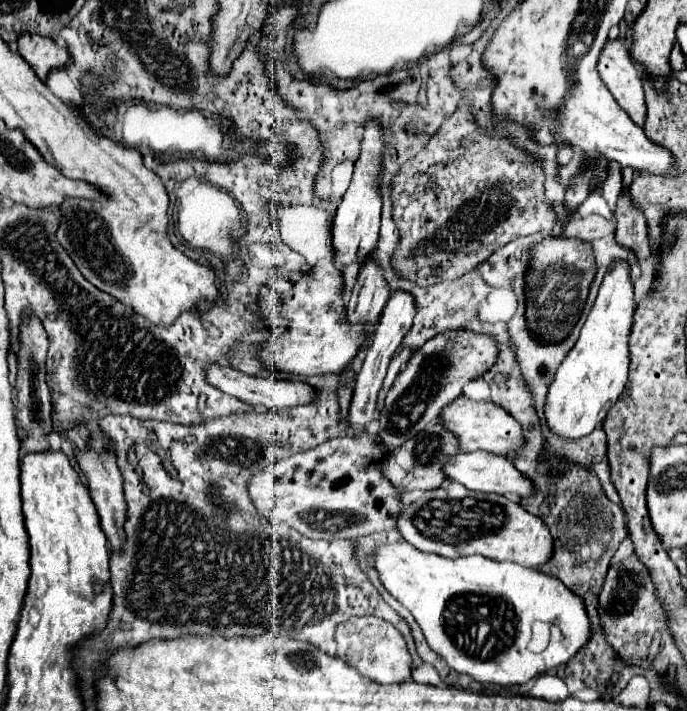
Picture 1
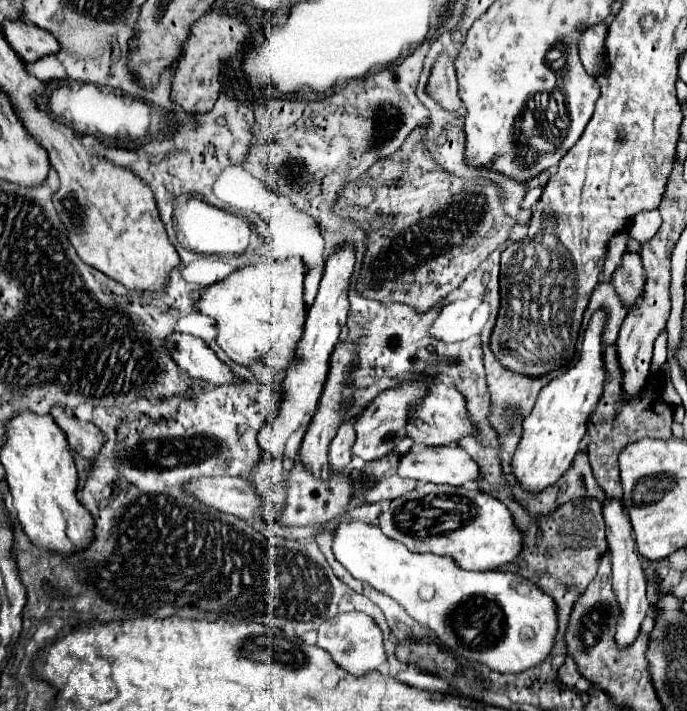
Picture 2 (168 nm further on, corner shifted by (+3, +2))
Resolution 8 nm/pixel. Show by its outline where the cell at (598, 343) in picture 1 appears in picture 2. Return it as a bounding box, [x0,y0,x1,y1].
[512,311,606,493]

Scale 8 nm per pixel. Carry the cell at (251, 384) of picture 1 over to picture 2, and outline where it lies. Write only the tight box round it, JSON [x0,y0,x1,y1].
[164,333,236,383]

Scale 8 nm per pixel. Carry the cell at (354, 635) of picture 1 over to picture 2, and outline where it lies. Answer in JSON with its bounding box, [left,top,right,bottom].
[316,613,386,675]

